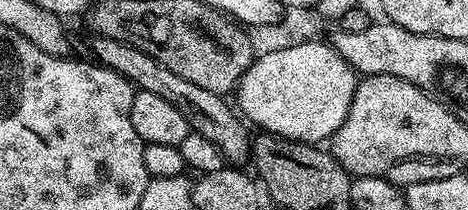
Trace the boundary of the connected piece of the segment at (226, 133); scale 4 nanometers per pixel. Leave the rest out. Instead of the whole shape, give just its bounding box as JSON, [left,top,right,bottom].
[89,34,250,165]

